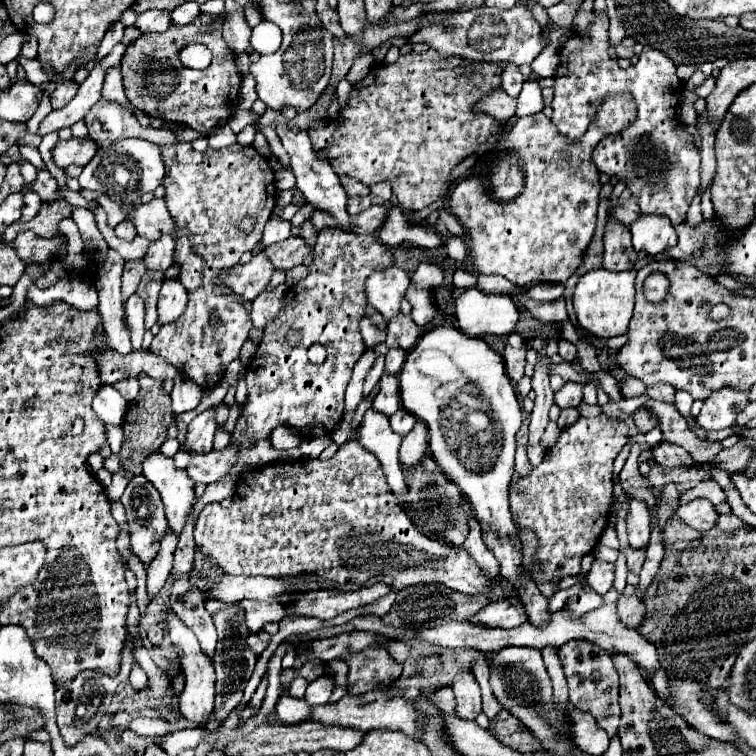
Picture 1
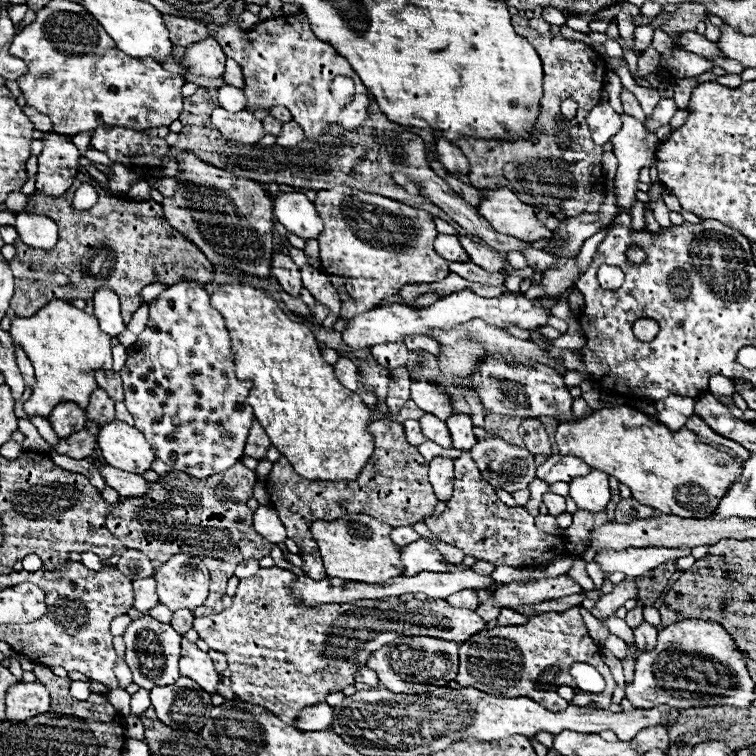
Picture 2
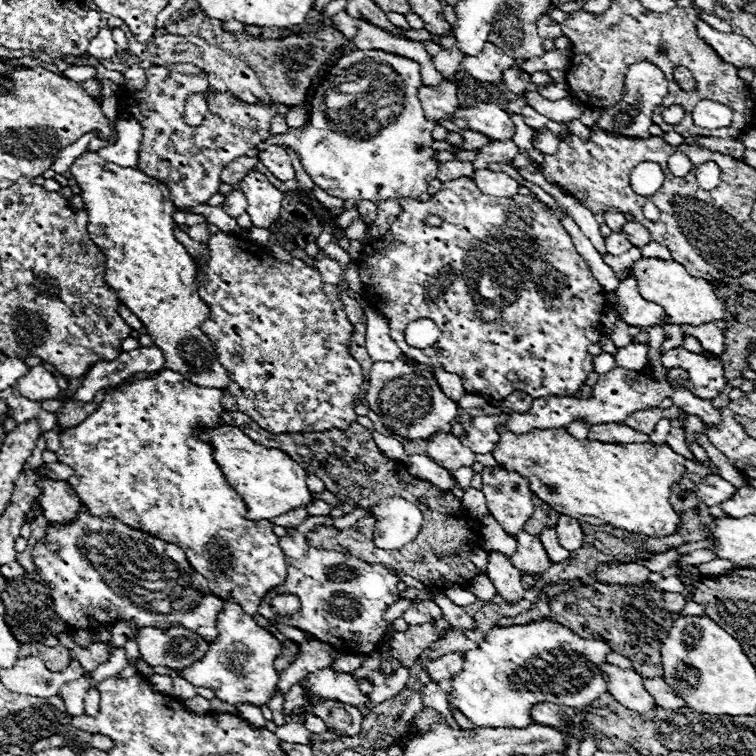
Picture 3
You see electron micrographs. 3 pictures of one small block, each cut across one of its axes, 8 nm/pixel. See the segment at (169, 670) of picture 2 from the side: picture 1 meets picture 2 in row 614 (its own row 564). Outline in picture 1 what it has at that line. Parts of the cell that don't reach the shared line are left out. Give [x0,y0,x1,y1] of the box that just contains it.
[120,476,168,566]

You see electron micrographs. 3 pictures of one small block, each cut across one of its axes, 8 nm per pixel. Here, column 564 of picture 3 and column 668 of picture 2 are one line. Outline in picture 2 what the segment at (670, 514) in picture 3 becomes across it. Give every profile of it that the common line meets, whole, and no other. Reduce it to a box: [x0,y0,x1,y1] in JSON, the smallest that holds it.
[556,406,742,518]

